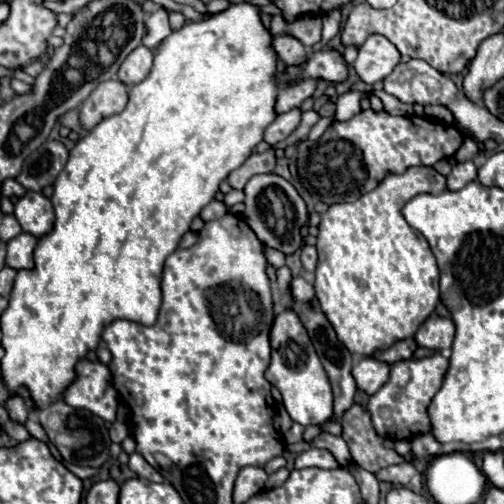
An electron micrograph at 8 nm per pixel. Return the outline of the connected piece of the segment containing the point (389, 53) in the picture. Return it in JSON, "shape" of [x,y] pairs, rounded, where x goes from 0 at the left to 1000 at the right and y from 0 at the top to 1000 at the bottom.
{"shape":[[[734,69],[714,93],[702,137],[722,165],[758,161],[794,125],[794,101],[758,69]]]}

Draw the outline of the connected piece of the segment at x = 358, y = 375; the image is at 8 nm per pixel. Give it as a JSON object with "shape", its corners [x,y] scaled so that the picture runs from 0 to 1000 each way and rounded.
{"shape":[[[718,708],[698,728],[698,748],[706,752],[706,768],[730,784],[746,780],[774,744],[774,724],[746,716],[742,708]]]}

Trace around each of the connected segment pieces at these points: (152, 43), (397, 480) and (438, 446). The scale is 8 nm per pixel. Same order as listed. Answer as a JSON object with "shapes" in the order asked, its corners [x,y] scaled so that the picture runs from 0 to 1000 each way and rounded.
{"shapes":[[[[317,14],[290,38],[290,69],[286,69],[282,89],[290,89],[294,97],[306,97],[337,65],[341,65],[341,58],[333,46],[333,22],[325,14]]],[[[790,919],[790,923],[778,923],[778,927],[762,927],[746,938],[746,946],[754,954],[770,954],[770,958],[782,958],[782,962],[810,962],[810,954],[817,950],[817,942],[825,938],[829,931],[817,923],[817,919]]],[[[829,863],[817,871],[817,899],[833,903],[869,903],[877,895],[877,879],[861,863]]]]}

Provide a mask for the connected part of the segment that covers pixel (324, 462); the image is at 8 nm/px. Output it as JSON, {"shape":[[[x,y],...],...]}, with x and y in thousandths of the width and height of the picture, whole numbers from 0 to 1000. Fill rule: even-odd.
{"shape":[[[611,891],[599,895],[587,907],[587,931],[607,931],[607,927],[635,927],[635,931],[667,931],[671,919],[655,895],[643,891]]]}

